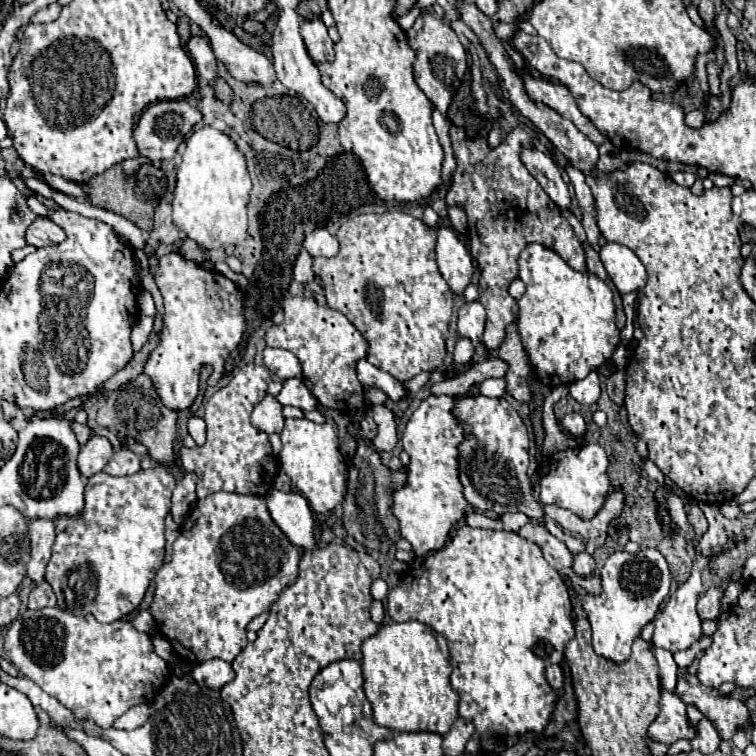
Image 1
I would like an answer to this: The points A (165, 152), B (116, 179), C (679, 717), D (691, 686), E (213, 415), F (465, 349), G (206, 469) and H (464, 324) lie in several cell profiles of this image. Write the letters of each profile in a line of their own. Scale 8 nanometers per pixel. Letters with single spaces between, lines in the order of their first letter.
A
B
C
D
E G
F
H

